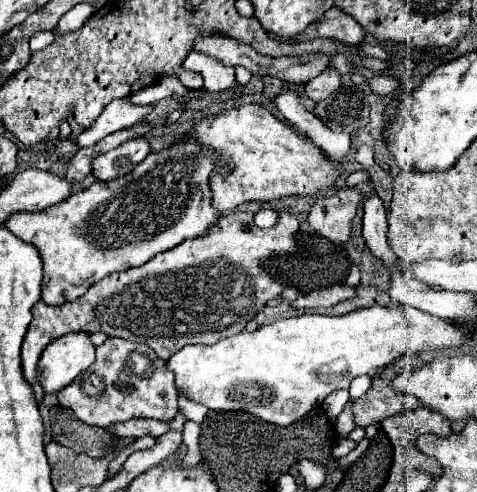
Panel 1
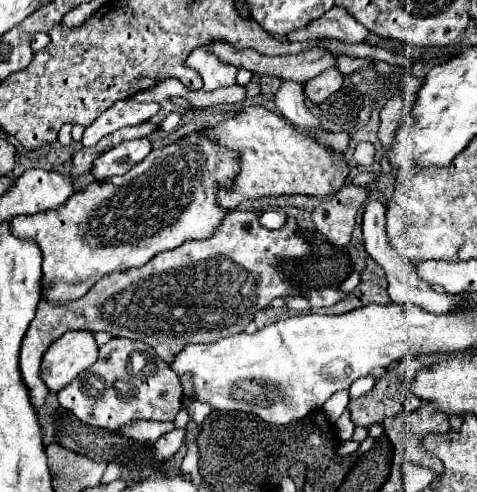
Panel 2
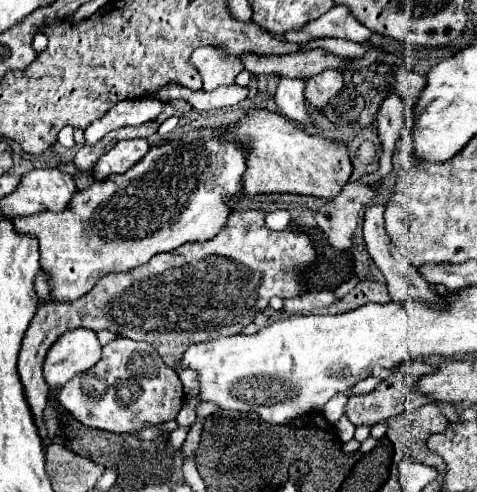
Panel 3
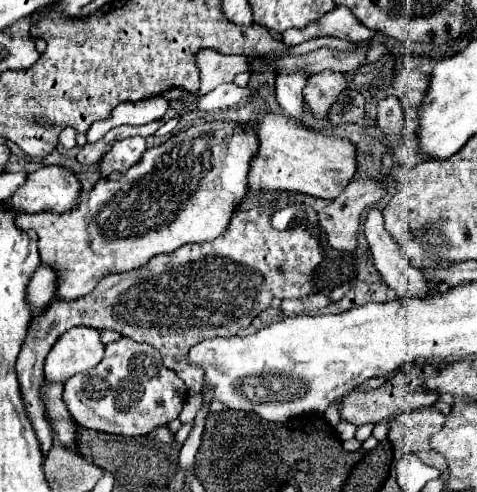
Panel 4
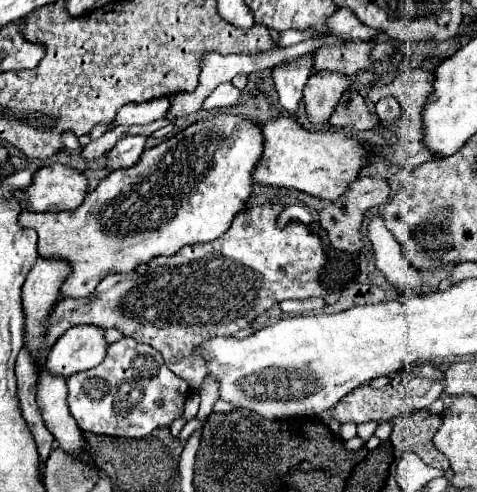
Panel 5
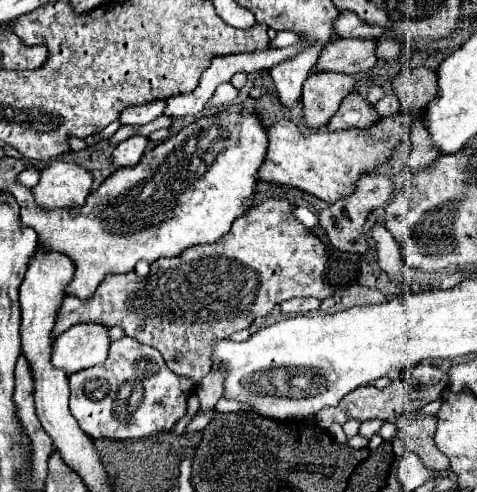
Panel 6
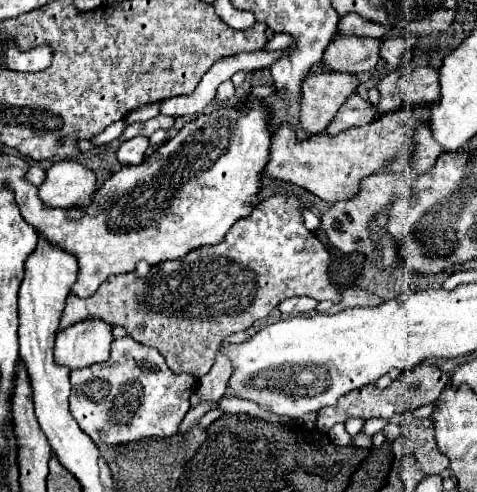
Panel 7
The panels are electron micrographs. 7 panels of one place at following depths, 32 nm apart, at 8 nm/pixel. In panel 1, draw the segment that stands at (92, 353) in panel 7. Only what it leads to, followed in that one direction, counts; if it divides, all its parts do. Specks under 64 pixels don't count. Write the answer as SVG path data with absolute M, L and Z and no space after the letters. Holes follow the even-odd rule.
M70 332L52 340L38 360L38 382L44 394L56 394L94 362L88 334Z

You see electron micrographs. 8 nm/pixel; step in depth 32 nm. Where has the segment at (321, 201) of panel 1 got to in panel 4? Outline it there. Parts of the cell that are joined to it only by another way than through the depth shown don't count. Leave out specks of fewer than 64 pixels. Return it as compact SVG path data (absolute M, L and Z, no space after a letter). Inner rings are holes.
M372 178L352 180L344 192L318 212L318 224L328 234L328 242L336 250L354 250L360 214L384 196L384 186Z

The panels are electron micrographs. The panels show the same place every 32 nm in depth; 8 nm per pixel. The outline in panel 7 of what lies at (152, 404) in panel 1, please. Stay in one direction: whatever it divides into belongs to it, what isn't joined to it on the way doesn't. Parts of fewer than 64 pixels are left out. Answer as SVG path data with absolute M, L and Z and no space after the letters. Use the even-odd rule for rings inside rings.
M130 336L112 342L110 358L70 374L70 412L78 426L96 442L110 446L150 436L172 436L190 408L190 394L196 392L192 376L174 374L156 348L144 346Z

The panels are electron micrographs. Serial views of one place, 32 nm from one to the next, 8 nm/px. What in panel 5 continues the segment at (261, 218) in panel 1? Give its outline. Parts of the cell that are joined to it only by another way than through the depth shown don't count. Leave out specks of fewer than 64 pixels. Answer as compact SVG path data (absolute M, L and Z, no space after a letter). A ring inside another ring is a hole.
M288 206L288 208L284 208L284 210L280 212L280 216L278 216L276 224L278 224L278 226L286 226L290 220L304 222L306 226L308 226L308 224L312 224L312 216L310 216L308 208L302 208L302 206Z

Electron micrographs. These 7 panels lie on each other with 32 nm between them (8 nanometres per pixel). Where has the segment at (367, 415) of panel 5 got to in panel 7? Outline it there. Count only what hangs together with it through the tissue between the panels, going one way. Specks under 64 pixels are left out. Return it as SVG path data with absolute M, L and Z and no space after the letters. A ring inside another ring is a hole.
M418 364L414 370L400 374L384 390L378 390L376 386L364 386L364 388L358 388L356 392L348 392L346 396L342 396L336 406L322 408L318 412L316 428L320 432L328 432L336 422L346 422L348 418L362 418L362 420L368 420L368 418L386 418L386 420L390 420L394 416L408 414L408 412L412 412L412 410L416 410L416 408L420 408L424 404L436 402L440 392L448 384L448 380L450 380L448 374L444 374L440 368L428 366L428 364Z

